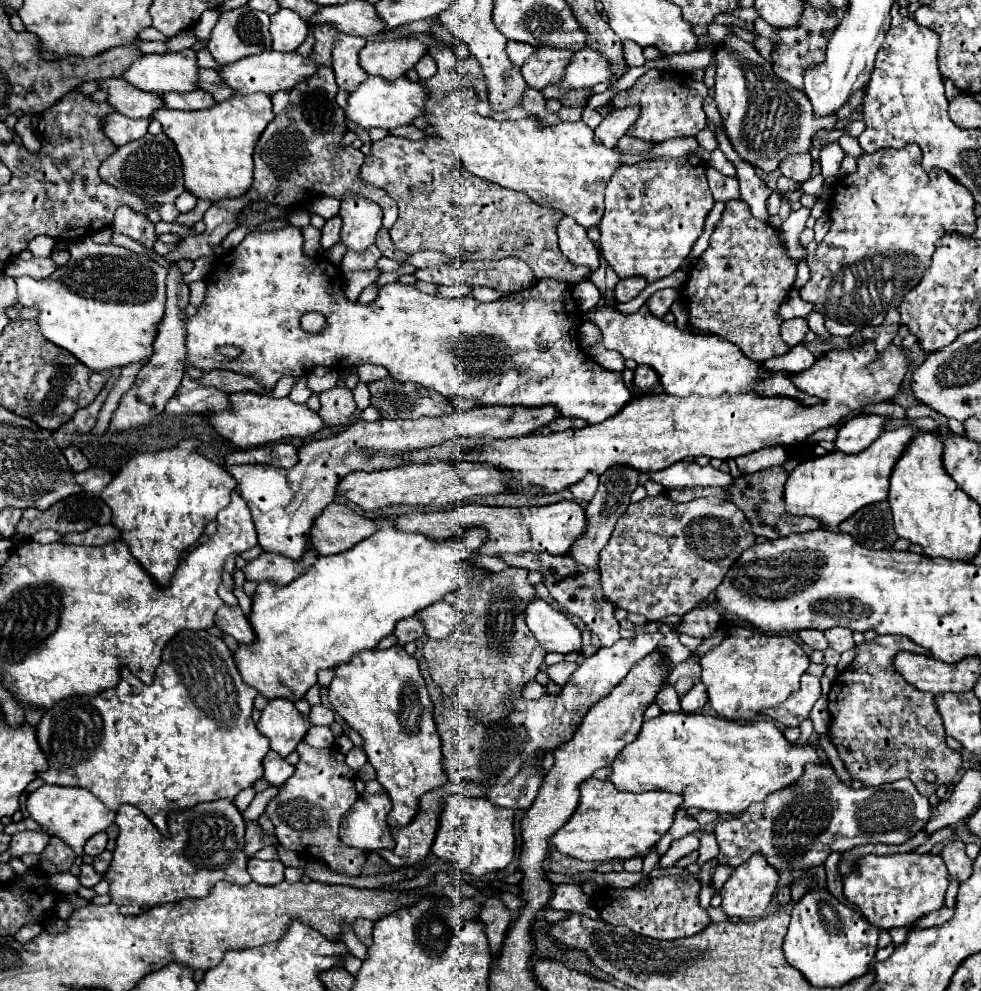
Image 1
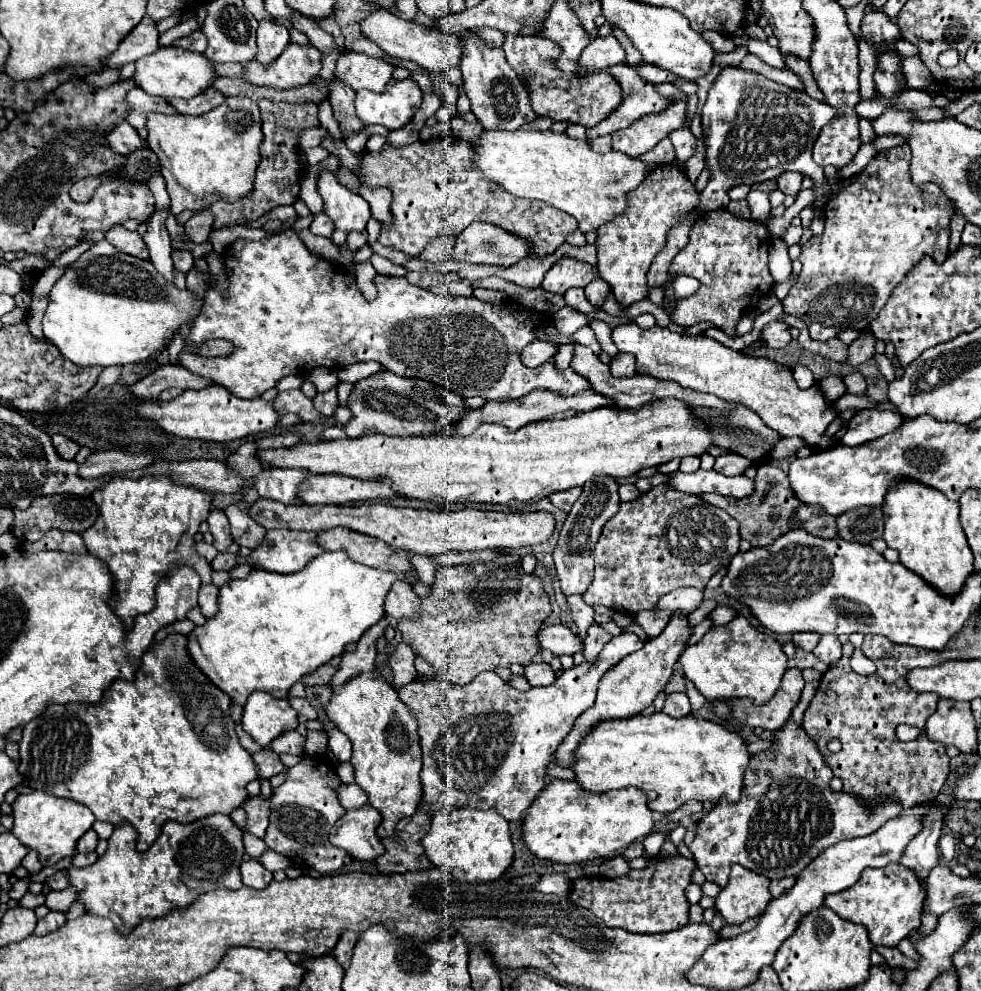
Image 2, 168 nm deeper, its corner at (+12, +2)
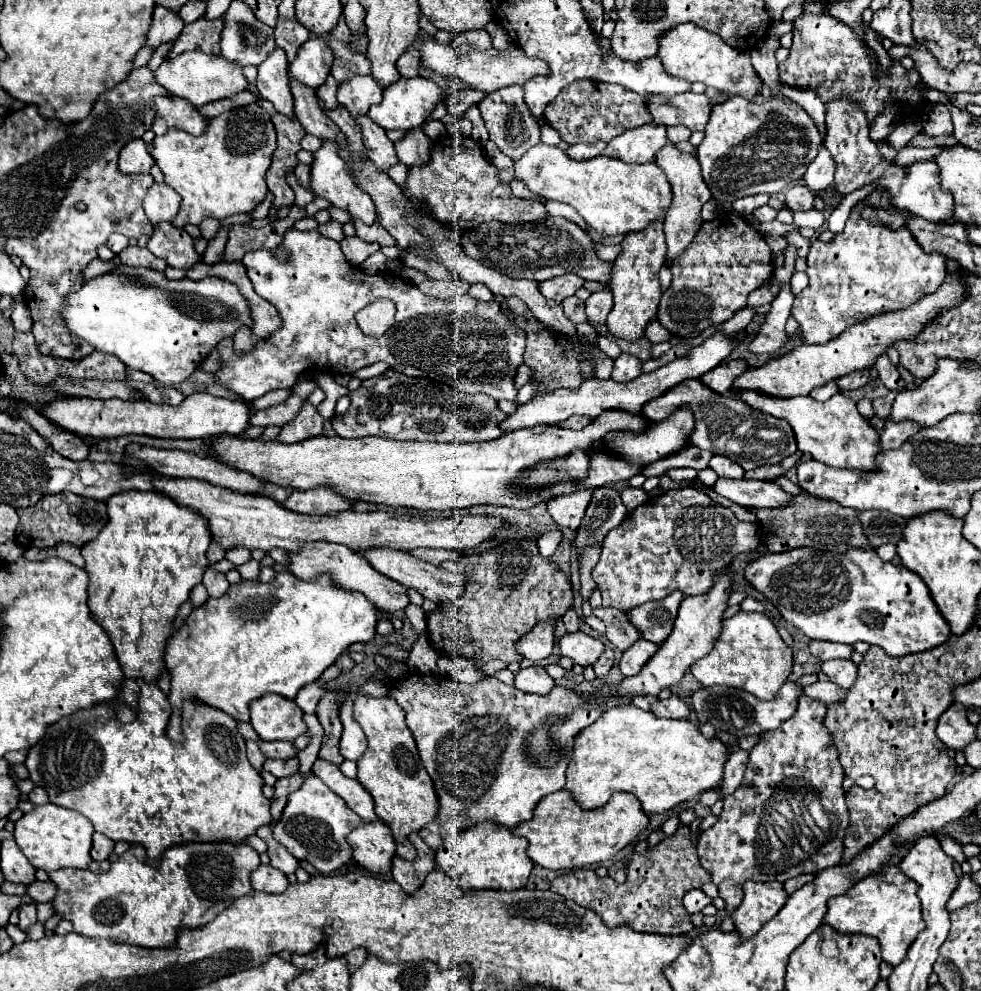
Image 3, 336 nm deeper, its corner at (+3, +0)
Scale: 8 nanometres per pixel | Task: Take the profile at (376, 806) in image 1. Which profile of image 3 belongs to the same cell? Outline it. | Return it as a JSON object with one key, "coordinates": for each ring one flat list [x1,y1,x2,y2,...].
{"coordinates":[[369,822,357,826,349,836,347,836,351,848,353,848,353,858,369,872,373,874,387,874,391,870,391,858,395,856,395,840,385,824]]}

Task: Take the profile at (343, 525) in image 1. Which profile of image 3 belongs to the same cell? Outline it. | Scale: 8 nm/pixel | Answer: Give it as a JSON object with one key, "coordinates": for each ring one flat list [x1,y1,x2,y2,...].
{"coordinates":[[373,548,369,552,363,554,369,564,381,572,383,576,407,586,407,588,413,588,417,590,419,594,423,594,427,600,431,600,433,604,443,604,443,602,451,602,451,600,459,600,463,594,465,594,465,576,457,574,457,572,449,572,449,570,443,570,441,566,433,566,433,564,427,564,423,560,417,560,413,558,411,554,407,552,401,552,401,550,391,550,391,548]]}

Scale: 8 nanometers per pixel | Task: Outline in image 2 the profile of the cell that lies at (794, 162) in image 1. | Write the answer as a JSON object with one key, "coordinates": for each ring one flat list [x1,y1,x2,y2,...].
{"coordinates":[[782,172,778,178,776,178,776,184,778,184,778,190,782,190,784,194,790,194,790,196,796,196,800,192,800,184,802,184,802,174,800,172]]}

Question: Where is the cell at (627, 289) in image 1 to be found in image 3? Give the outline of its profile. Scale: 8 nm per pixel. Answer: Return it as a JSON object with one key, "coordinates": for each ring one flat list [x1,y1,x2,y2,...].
{"coordinates":[[607,290,601,292,593,292,587,300,585,300,585,312,587,312,587,320,589,322,599,322,603,324,607,314,613,308,613,296]]}

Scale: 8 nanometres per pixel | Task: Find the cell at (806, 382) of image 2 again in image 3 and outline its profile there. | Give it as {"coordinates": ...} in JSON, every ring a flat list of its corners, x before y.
{"coordinates":[[833,382,833,384,825,384,825,386,821,386,821,388,815,388,809,396,811,396,813,400,825,402,825,400,829,400,833,394,837,394,837,392,839,392,839,388,837,388,837,384]]}

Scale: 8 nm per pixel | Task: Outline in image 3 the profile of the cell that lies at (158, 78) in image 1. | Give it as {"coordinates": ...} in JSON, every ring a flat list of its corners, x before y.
{"coordinates":[[183,52,177,58,167,58,157,70,155,78,161,86,169,90,169,94,189,100,193,106,205,106,215,100,223,100,235,96,237,92,249,86,247,78,243,76,243,68,237,62,229,62,221,56,207,56,205,52]]}

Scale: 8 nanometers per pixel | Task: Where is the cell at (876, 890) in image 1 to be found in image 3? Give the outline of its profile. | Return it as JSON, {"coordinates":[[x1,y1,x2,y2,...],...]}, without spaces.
{"coordinates":[[889,866,881,874,859,880,849,892,835,896,827,904,823,924,831,926,839,934,869,934,879,940,883,962,897,966,907,948,913,944,925,922,921,920,921,902,917,898,917,884,909,880,897,866]]}

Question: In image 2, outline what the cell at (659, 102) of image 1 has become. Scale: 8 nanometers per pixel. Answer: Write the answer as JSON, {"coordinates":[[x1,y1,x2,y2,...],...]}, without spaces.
{"coordinates":[[658,84,656,90,664,98,670,98,670,106,666,110,662,110,660,114,642,116,632,126,628,126,620,132,614,132,612,134,614,150,636,158,636,156,652,150,670,132,684,126,688,96,674,84]]}

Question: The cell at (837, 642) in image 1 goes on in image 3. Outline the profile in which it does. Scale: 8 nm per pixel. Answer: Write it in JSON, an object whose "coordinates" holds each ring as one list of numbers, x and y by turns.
{"coordinates":[[827,660,821,668,829,676,829,680,843,690,849,690,857,678,857,666,851,660]]}

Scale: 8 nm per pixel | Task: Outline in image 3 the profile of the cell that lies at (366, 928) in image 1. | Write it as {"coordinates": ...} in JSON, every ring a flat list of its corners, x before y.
{"coordinates":[[355,948,355,950,349,952,345,958,347,958,347,962,349,962,349,972,353,974,357,968,363,966,363,962,365,962,365,958,367,958,367,952,361,950,361,948]]}

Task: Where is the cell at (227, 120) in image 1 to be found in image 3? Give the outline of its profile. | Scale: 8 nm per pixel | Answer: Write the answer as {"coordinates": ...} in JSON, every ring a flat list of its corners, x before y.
{"coordinates":[[249,104,249,106,223,112,221,116,209,122,207,132,201,136,189,136,187,132,171,128,163,136,155,136,153,144,155,144,155,150,153,150,155,164,163,172,165,182,173,186,175,192,181,196,179,214,171,220,175,228,185,228,187,224,199,226,203,218,209,218,209,216,223,220,239,212,253,212,255,206,265,200,265,194,267,194,265,172,271,166,271,156,277,148,277,138,275,138,275,128,269,114,259,104]]}

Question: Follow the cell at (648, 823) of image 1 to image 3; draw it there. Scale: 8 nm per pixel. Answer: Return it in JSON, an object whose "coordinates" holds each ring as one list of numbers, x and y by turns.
{"coordinates":[[559,790,543,796,533,810,533,818,521,822,511,832,529,840,527,856,535,864,547,870,571,870,611,860,619,850,633,842,647,828,647,824,649,820,641,812,637,798,625,792,613,794,607,804,597,810,583,810,573,804,567,790]]}

